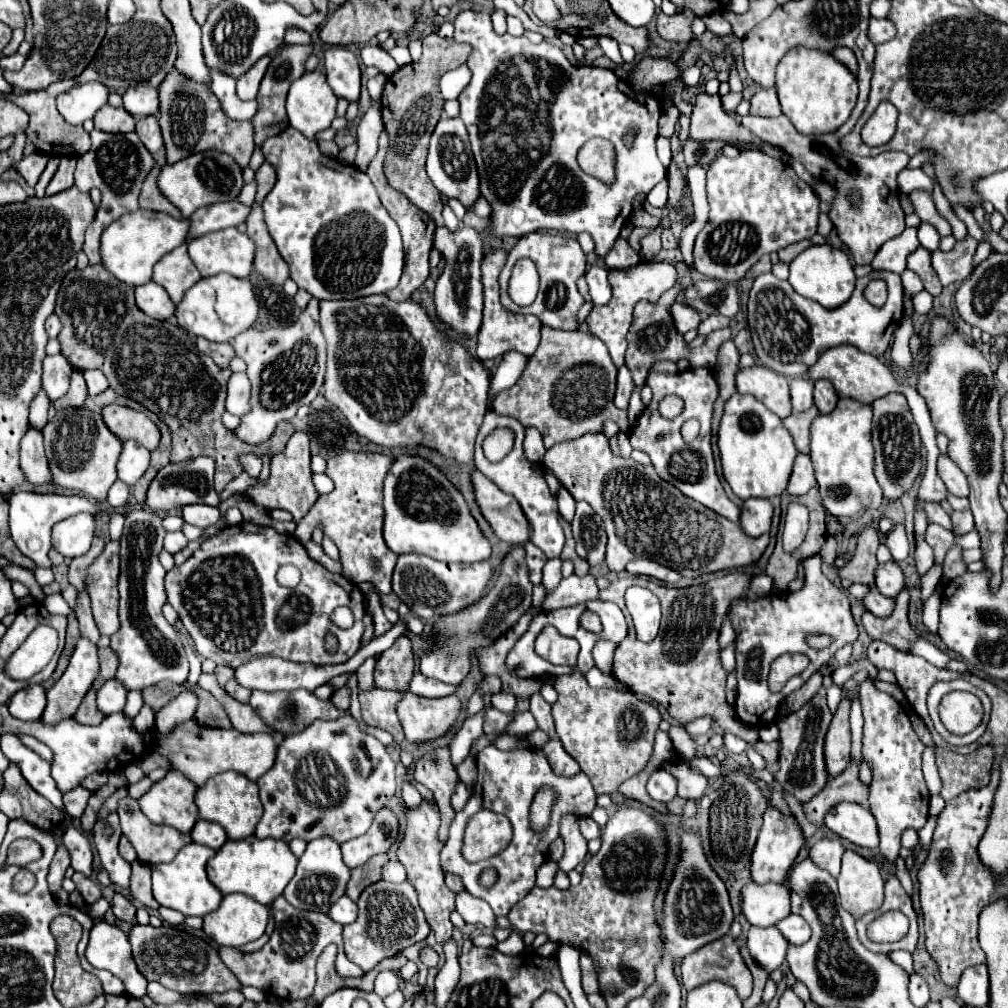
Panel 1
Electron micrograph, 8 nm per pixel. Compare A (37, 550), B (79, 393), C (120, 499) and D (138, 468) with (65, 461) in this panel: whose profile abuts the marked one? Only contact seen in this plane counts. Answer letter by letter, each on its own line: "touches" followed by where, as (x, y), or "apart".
A: touches (85, 496)
B: touches (70, 406)
C: touches (109, 489)
D: touches (117, 461)

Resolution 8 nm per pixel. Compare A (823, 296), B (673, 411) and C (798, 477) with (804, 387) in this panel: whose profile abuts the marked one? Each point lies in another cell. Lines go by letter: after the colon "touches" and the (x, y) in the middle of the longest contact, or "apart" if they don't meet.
A: apart
B: apart
C: apart

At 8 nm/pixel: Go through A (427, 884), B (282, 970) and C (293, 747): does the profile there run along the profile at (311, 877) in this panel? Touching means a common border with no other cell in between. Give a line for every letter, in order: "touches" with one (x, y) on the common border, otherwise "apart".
A: apart
B: touches (301, 908)
C: touches (326, 836)

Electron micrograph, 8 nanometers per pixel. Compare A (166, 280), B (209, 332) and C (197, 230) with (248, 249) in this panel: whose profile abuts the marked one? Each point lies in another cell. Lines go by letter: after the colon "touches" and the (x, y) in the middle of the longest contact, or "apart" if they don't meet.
A: touches (192, 261)
B: touches (226, 273)
C: touches (213, 230)

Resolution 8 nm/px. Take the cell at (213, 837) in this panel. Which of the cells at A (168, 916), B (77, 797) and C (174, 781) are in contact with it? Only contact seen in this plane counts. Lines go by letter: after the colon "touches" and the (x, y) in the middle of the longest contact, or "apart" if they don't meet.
A: apart
B: apart
C: touches (194, 825)

